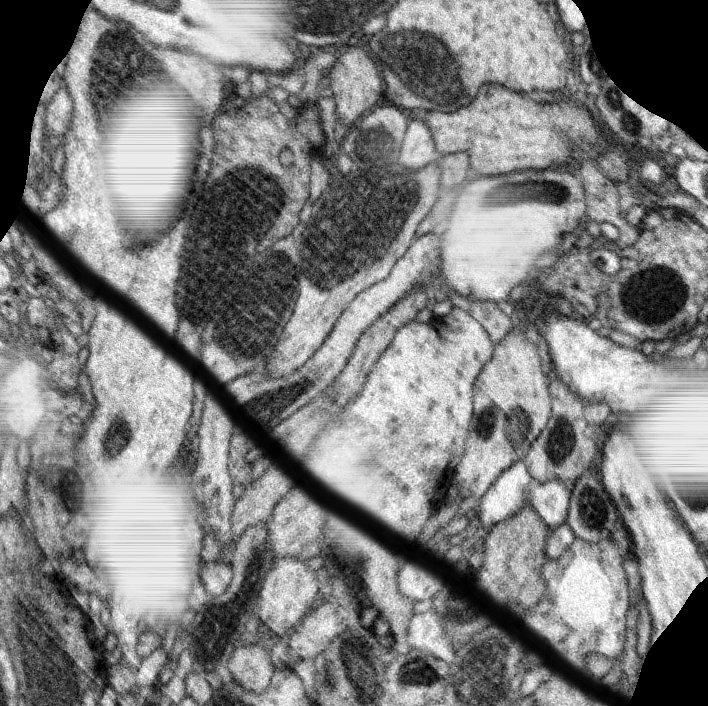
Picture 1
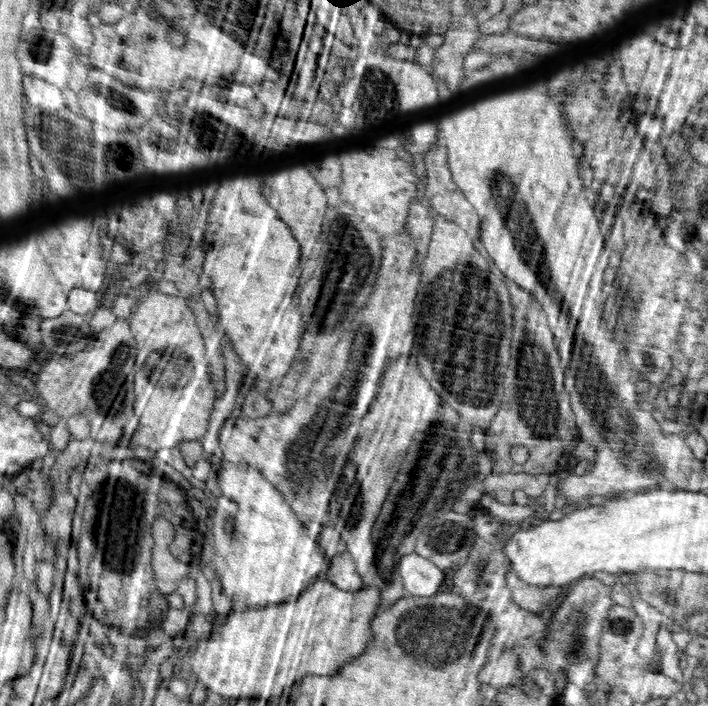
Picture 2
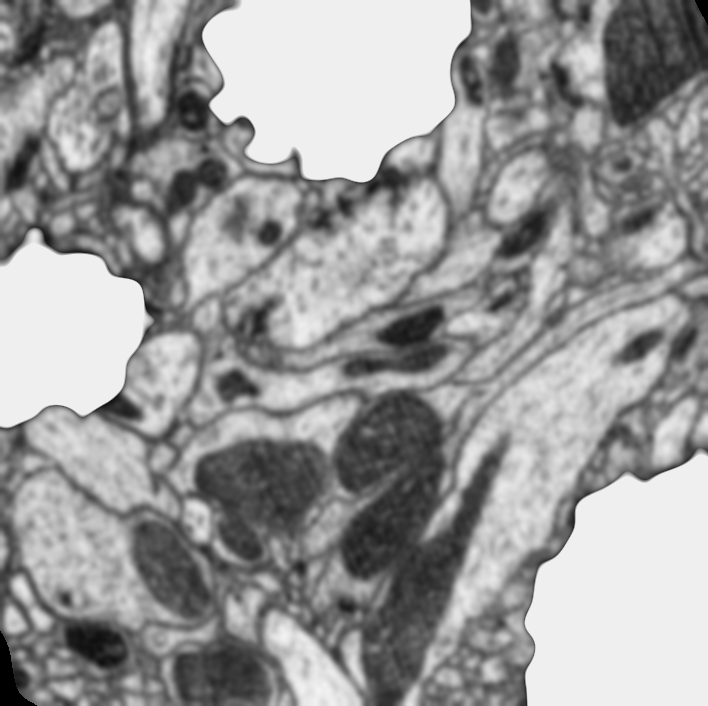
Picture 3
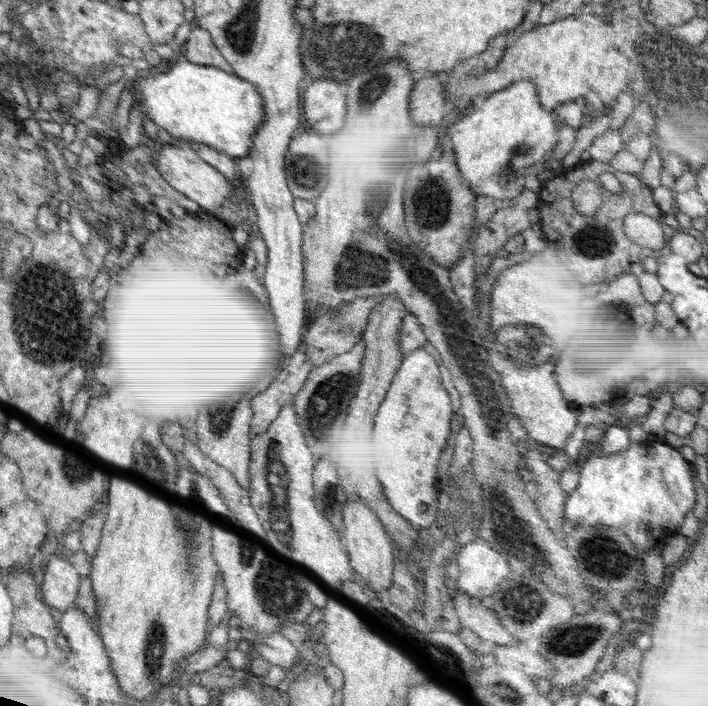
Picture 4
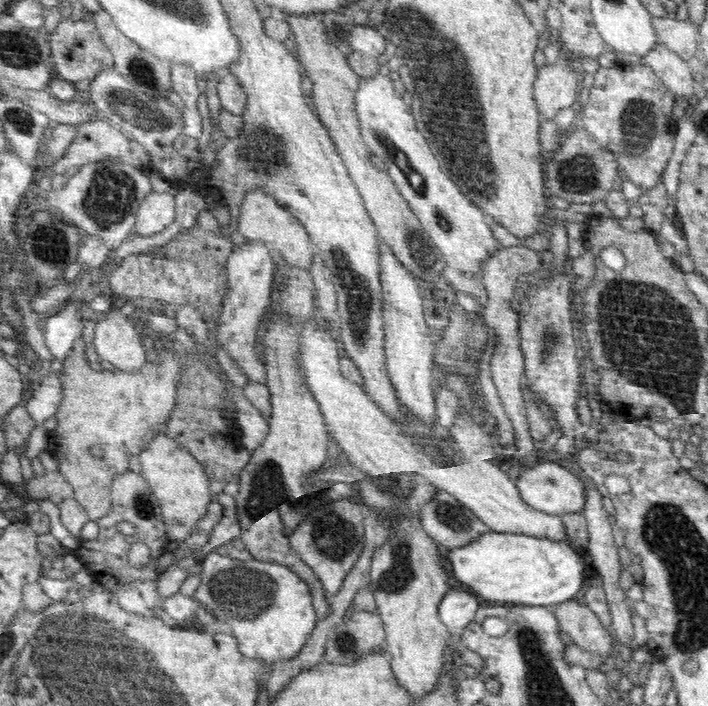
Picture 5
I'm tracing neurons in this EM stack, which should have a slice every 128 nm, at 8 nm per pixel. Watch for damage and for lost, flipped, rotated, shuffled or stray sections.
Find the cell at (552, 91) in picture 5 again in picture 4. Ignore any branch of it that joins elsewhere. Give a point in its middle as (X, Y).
(59, 587)

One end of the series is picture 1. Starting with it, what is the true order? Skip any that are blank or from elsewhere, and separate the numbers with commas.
1, 3, 2, 4, 5

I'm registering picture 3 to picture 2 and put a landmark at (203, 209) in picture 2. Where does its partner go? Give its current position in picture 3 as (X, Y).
(381, 191)

